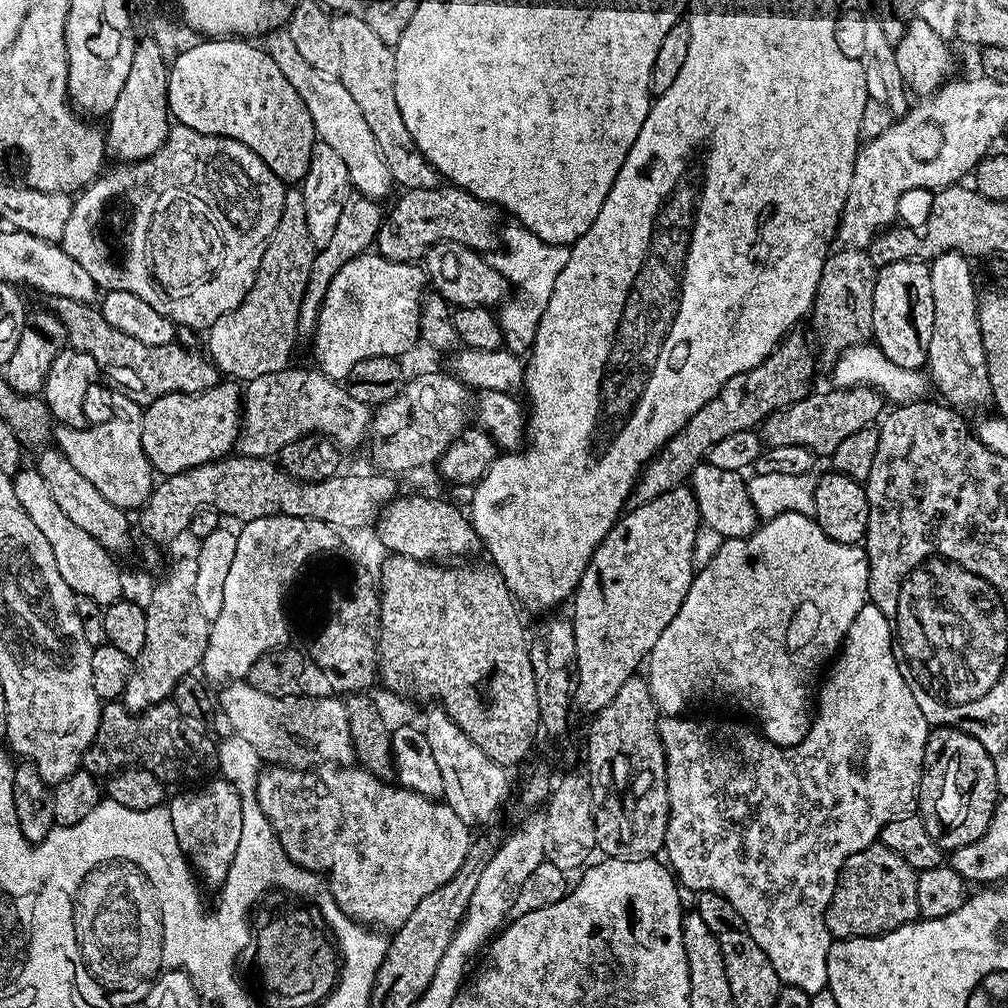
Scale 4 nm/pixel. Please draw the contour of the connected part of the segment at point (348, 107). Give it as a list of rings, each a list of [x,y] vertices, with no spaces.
[[[286,30],[269,32],[263,37],[262,48],[268,52],[275,65],[282,70],[283,77],[294,86],[294,90],[309,111],[313,120],[315,139],[321,144],[331,146],[338,153],[338,158],[346,162],[346,170],[350,174],[350,182],[357,193],[361,192],[368,200],[384,200],[388,191],[394,188],[390,170],[386,170],[386,162],[378,150],[378,142],[374,142],[374,134],[366,118],[358,111],[358,106],[342,86],[339,78],[314,70],[302,54],[298,54],[290,34]]]

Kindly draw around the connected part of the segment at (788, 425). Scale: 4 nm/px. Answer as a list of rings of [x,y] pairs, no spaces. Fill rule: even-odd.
[[[842,388],[831,390],[824,397],[809,394],[803,400],[794,402],[788,408],[782,408],[764,419],[762,440],[767,447],[806,446],[817,457],[831,457],[839,444],[849,436],[863,428],[871,428],[881,419],[880,402],[882,396],[874,388]]]

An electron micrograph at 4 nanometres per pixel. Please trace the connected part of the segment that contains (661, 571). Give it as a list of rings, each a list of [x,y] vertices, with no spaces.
[[[681,486],[670,490],[666,494],[662,494],[658,498],[654,498],[650,502],[646,502],[642,506],[625,511],[623,515],[617,519],[613,528],[608,529],[605,536],[600,537],[600,545],[592,552],[592,556],[588,559],[584,566],[584,573],[578,578],[576,590],[571,597],[572,612],[570,621],[573,628],[573,640],[576,647],[575,665],[574,665],[574,704],[575,707],[581,708],[584,712],[595,714],[602,711],[614,698],[614,694],[618,694],[618,690],[622,690],[622,686],[630,677],[637,675],[636,668],[647,661],[648,656],[654,650],[654,642],[658,642],[658,638],[662,638],[662,630],[666,630],[666,626],[670,626],[670,622],[674,622],[674,614],[678,614],[678,610],[682,610],[682,602],[686,602],[686,594],[692,585],[692,577],[694,575],[694,542],[695,535],[701,526],[700,511],[698,510],[698,502],[696,495],[692,492],[691,487]]]

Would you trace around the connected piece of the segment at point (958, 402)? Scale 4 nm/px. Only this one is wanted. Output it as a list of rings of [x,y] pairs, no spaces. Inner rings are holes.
[[[947,252],[931,261],[930,291],[934,294],[934,334],[930,338],[927,371],[931,383],[952,408],[980,408],[992,395],[990,374],[986,370],[986,350],[982,350],[978,326],[978,287],[972,277],[969,257],[963,252]]]

